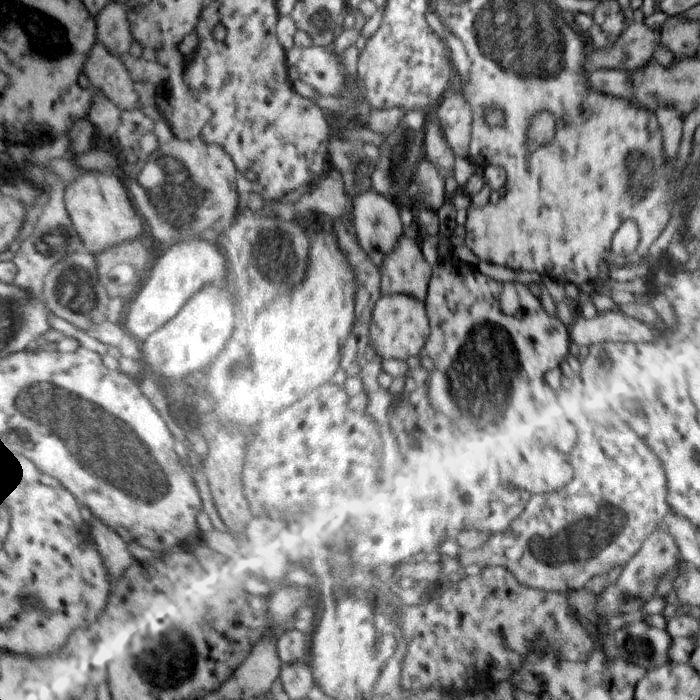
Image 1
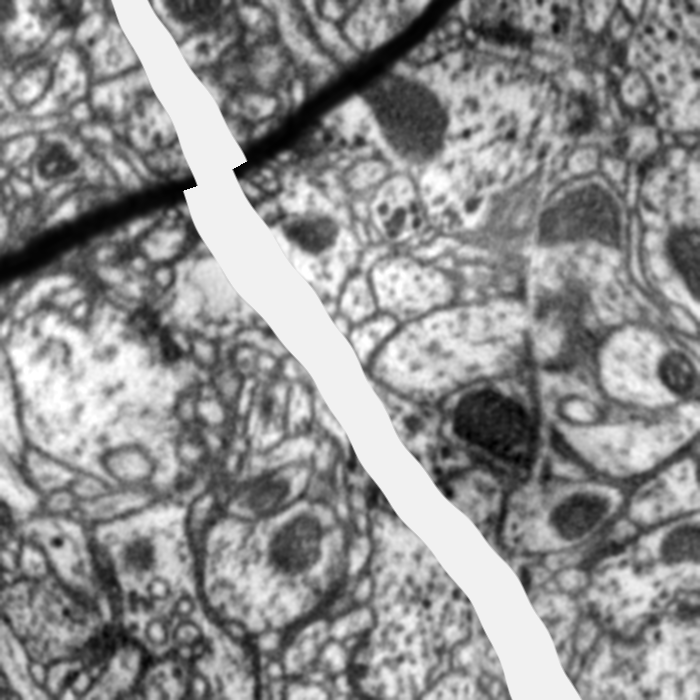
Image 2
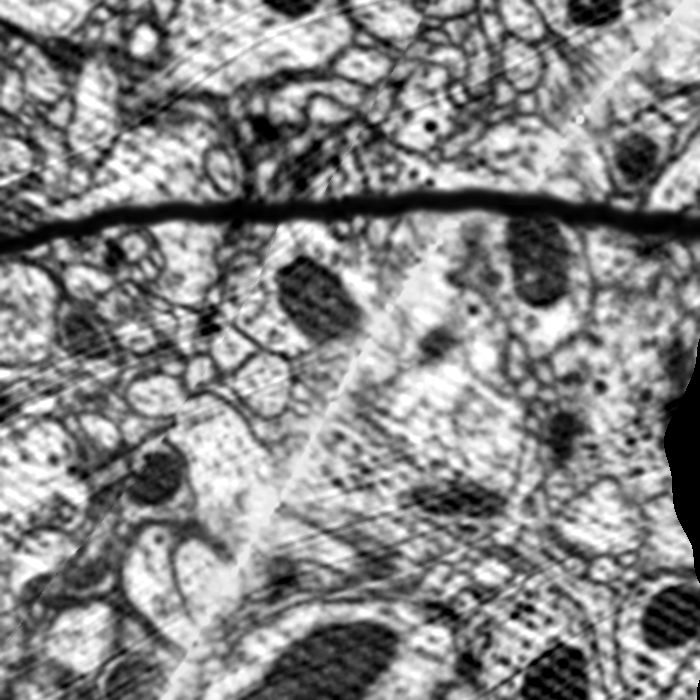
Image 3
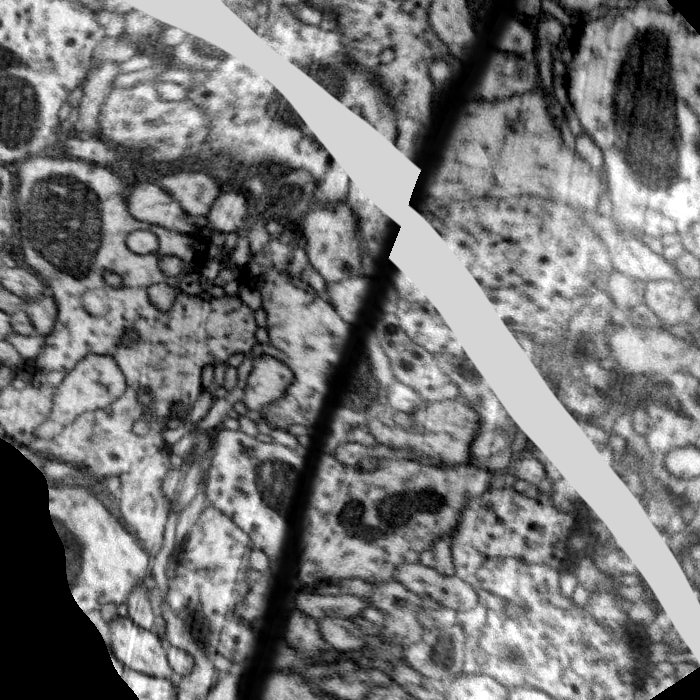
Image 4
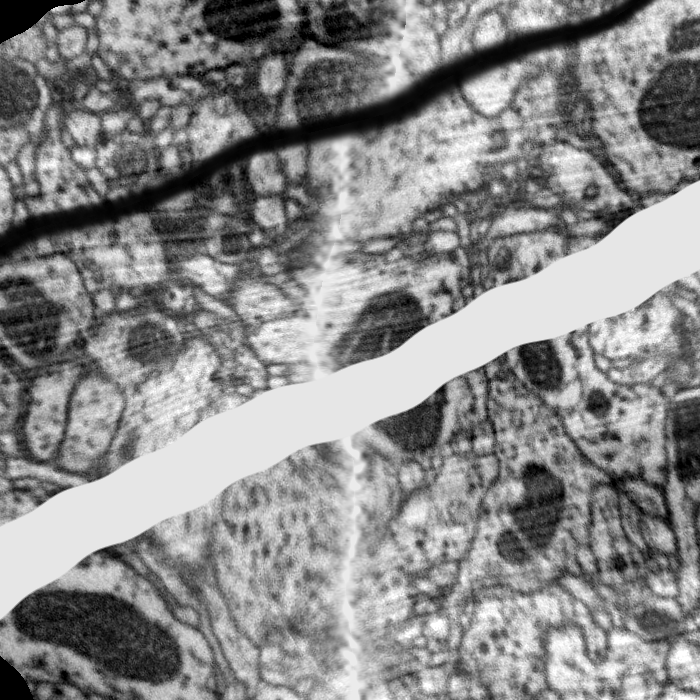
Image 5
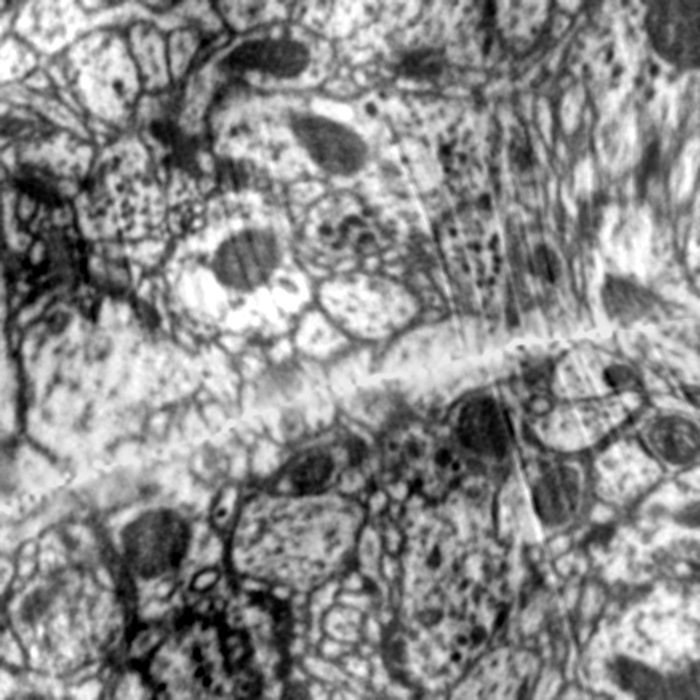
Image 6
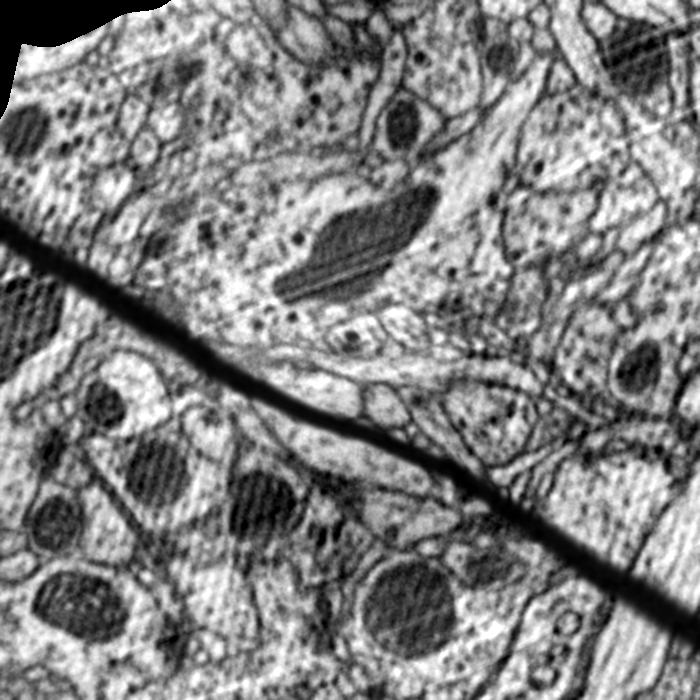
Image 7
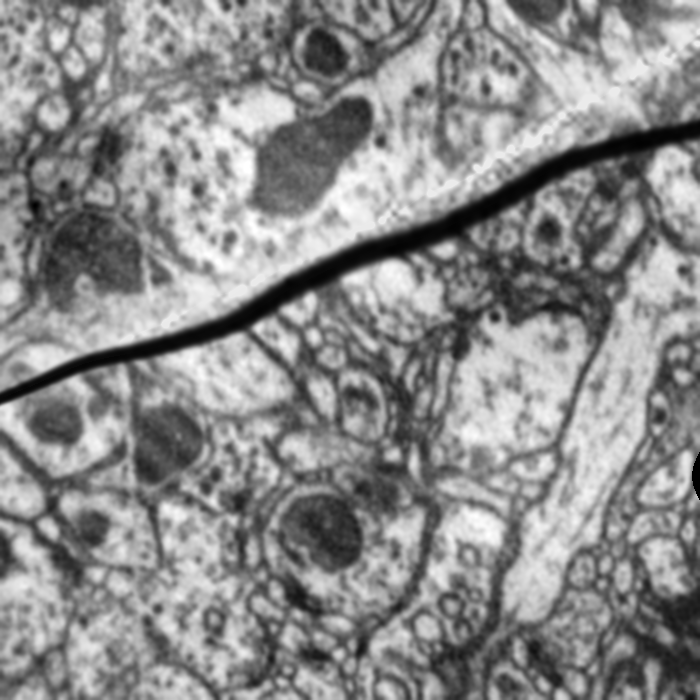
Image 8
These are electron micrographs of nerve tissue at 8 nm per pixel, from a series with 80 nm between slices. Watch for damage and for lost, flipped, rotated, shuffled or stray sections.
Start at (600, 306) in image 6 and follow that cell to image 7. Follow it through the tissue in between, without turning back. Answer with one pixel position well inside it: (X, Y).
(46, 282)

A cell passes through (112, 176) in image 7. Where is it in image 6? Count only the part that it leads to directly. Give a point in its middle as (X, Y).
(571, 108)

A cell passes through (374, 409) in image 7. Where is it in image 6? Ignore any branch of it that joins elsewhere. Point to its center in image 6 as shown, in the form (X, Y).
(321, 336)

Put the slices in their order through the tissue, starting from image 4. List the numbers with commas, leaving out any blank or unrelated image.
4, 5, 1, 3, 6, 2, 8, 7

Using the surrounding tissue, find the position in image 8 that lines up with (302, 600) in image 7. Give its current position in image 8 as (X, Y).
(209, 530)

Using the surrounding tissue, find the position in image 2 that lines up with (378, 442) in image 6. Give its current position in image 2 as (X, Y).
(341, 446)

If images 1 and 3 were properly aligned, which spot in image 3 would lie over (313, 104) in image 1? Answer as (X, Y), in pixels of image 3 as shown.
(17, 420)

